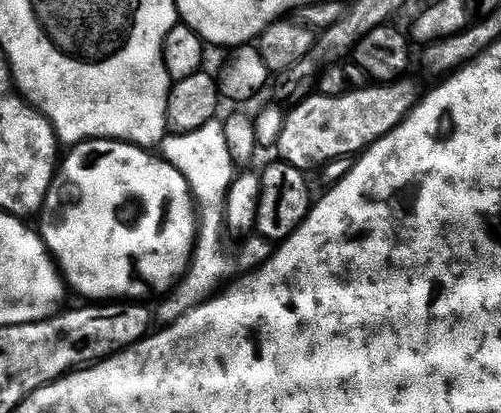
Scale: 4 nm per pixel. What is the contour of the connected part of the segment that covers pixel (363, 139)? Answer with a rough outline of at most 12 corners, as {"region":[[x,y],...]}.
{"region":[[413,84],[310,98],[277,157],[297,170],[365,151],[418,105]]}

